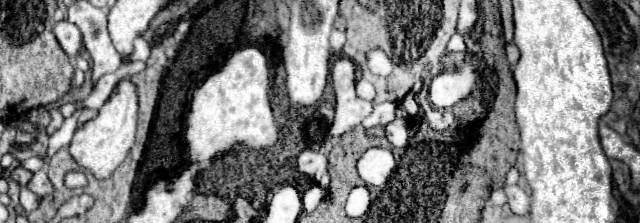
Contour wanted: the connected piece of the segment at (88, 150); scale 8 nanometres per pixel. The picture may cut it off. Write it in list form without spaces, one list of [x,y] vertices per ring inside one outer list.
[[[130,76],[116,82],[110,98],[98,110],[98,116],[80,124],[70,140],[70,156],[74,162],[94,174],[94,178],[108,178],[130,154],[136,142],[136,122],[138,122],[138,92]]]

